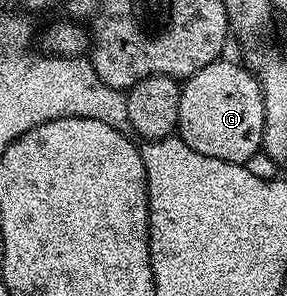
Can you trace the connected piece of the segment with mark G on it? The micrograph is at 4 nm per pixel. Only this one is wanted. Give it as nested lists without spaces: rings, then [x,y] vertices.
[[[223,57],[212,65],[204,65],[200,73],[181,84],[176,135],[196,153],[204,153],[204,157],[244,165],[262,150],[266,106],[262,86],[253,71],[241,62],[229,63],[228,59]]]

